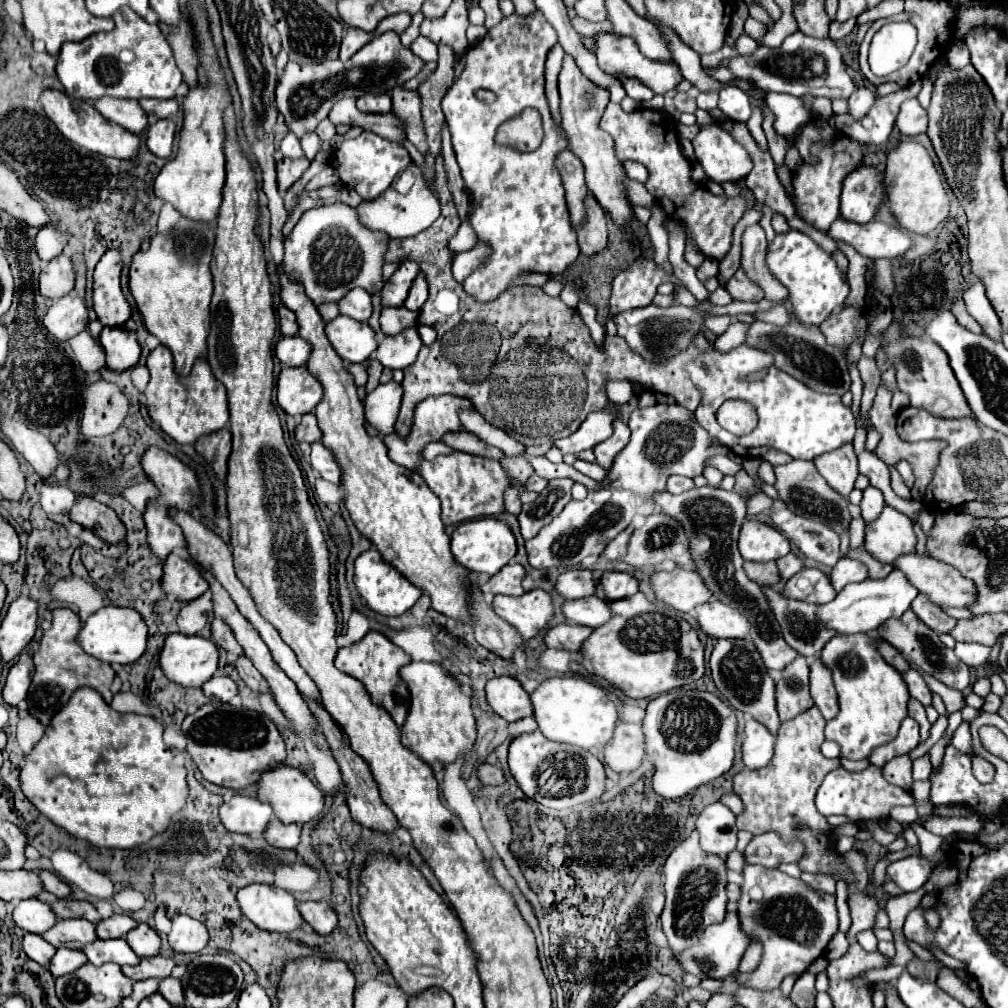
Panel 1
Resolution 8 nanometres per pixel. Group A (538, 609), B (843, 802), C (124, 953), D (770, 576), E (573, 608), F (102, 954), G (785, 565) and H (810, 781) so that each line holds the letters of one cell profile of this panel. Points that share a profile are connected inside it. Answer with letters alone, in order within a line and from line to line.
A
B
C F
D
E
G
H

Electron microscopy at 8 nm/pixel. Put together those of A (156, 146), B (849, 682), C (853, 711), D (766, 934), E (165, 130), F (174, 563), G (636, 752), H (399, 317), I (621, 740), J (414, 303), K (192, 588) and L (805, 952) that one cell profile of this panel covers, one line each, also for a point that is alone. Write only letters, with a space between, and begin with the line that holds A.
A E
B C
D L
F K
G I
H
J

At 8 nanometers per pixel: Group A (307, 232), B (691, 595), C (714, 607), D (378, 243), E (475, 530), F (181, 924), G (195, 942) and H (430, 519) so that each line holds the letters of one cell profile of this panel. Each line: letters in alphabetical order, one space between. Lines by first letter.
A D
B
C
E
F G
H

